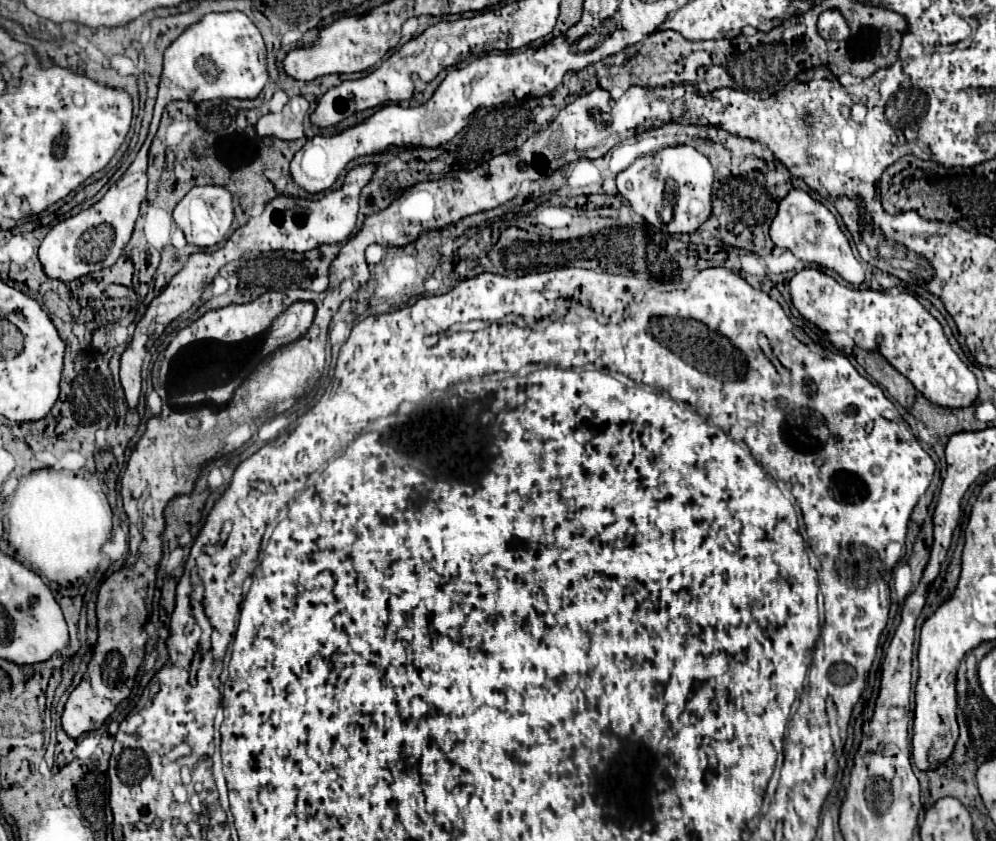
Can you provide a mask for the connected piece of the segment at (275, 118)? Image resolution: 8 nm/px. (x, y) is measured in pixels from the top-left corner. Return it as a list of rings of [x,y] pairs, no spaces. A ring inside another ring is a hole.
[[[293,96],[281,114],[265,114],[257,122],[259,136],[275,136],[281,140],[303,138],[303,118],[309,110],[309,102],[303,96]]]

